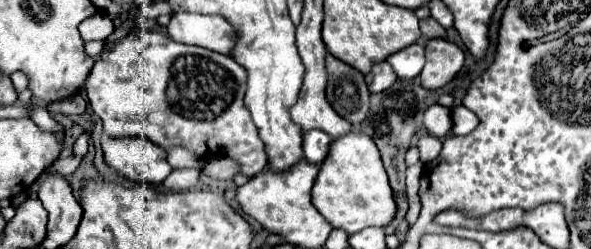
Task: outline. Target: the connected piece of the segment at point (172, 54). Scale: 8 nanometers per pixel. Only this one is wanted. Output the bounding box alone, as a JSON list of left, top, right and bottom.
[84,30,266,177]

